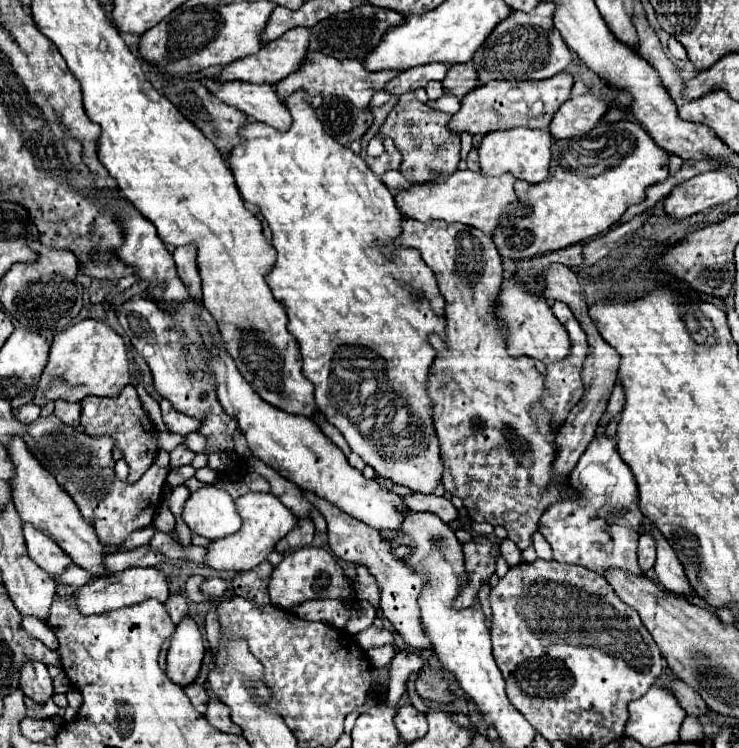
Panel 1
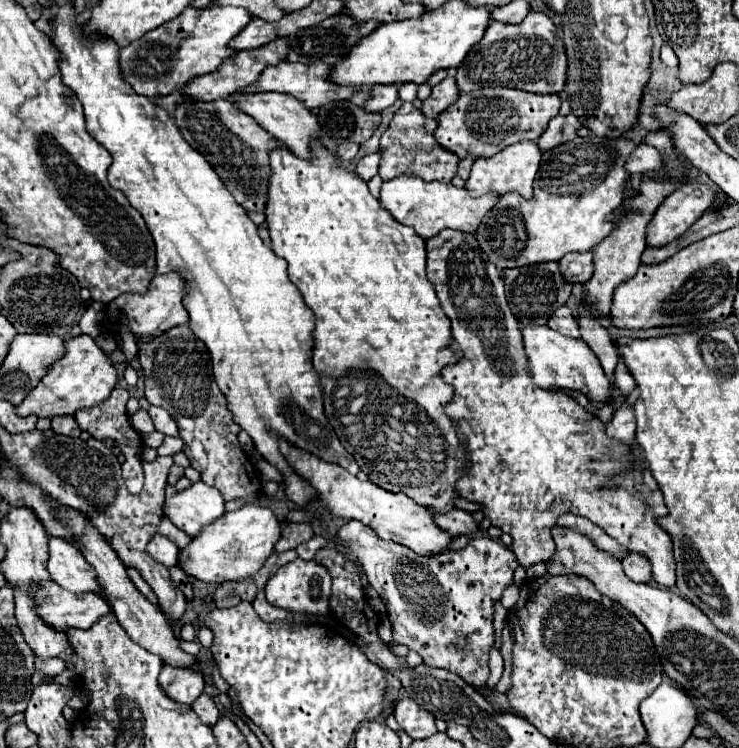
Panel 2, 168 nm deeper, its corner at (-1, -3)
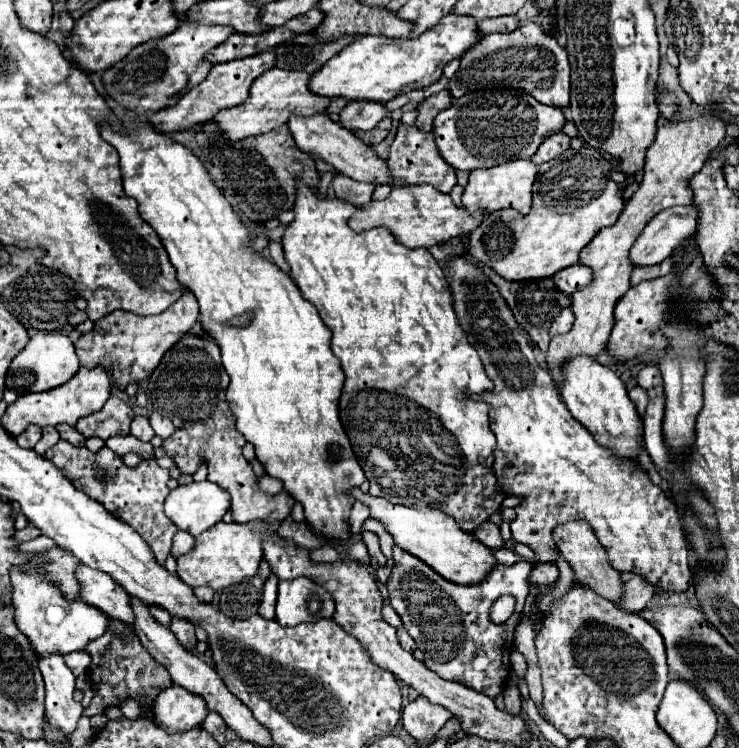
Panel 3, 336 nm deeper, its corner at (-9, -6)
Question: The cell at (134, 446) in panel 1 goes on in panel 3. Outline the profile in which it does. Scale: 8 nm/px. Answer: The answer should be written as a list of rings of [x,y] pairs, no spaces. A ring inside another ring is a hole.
[[[111,396],[99,412],[81,418],[75,428],[85,438],[99,436],[99,438],[107,440],[115,434],[129,434],[131,420],[133,420],[131,406],[117,396]]]

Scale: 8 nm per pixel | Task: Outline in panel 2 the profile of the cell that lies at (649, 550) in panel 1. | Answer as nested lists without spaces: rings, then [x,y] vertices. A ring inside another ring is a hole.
[[[629,553],[629,557],[623,559],[623,569],[627,573],[629,579],[639,581],[639,583],[647,583],[651,579],[651,565],[649,559],[641,553]]]

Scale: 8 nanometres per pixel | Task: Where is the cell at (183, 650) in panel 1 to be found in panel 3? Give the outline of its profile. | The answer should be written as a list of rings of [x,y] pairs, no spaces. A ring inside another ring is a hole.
[[[181,686],[163,690],[153,704],[153,718],[161,724],[161,728],[167,728],[165,732],[187,732],[189,728],[201,726],[205,716],[205,700]]]

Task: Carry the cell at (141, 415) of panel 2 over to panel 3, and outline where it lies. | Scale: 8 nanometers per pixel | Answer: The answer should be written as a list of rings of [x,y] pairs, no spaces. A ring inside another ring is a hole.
[[[143,416],[133,418],[133,422],[131,422],[131,434],[133,434],[135,438],[143,440],[143,442],[149,442],[149,440],[155,436],[155,432],[153,432],[149,420],[143,418]]]

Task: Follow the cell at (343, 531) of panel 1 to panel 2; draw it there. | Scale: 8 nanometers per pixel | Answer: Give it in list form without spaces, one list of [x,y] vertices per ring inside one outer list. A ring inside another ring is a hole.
[[[347,521],[341,525],[337,529],[337,537],[345,541],[345,551],[361,565],[369,585],[383,599],[393,627],[393,641],[417,651],[425,665],[443,667],[463,677],[469,685],[483,687],[485,679],[489,677],[487,659],[493,645],[493,601],[497,601],[503,589],[513,583],[513,571],[519,565],[513,551],[493,539],[473,537],[461,551],[445,551],[435,557],[421,557],[403,545],[377,537],[373,529],[359,521]]]

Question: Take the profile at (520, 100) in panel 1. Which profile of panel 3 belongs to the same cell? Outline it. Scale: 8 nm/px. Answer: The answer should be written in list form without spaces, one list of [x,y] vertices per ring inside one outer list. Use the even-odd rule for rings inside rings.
[[[471,92],[461,98],[455,98],[447,110],[437,114],[437,118],[433,122],[433,136],[437,142],[439,154],[445,158],[445,162],[451,164],[455,170],[469,172],[475,168],[493,168],[493,166],[499,166],[499,164],[505,164],[505,162],[517,160],[517,158],[531,158],[537,152],[537,148],[541,146],[541,142],[557,132],[561,132],[563,126],[565,126],[565,116],[563,116],[561,108],[539,104],[529,94],[517,94],[501,106],[497,106],[497,104],[491,106],[489,102],[485,102],[485,94],[477,96],[475,92]]]

